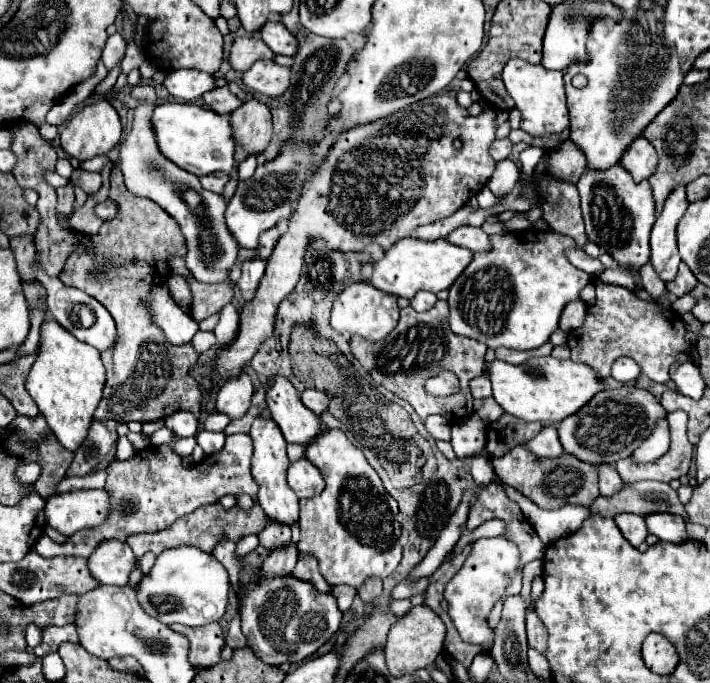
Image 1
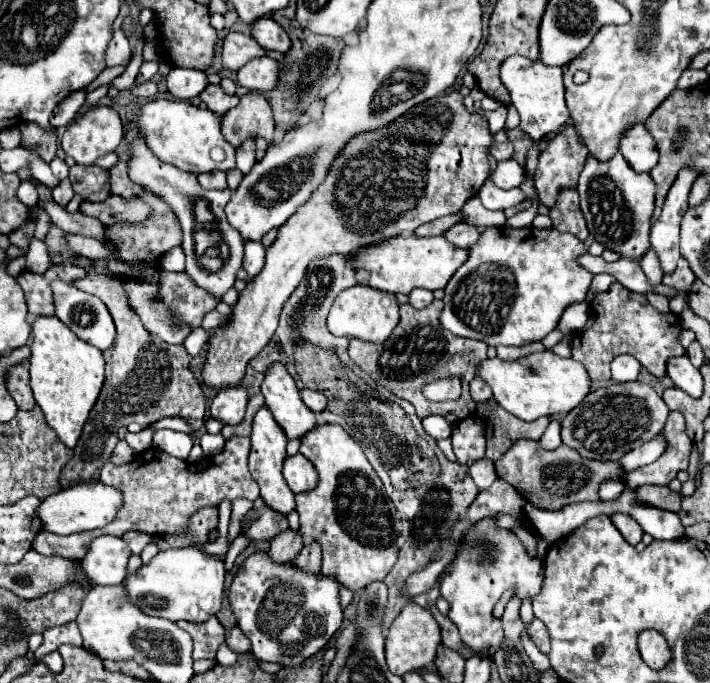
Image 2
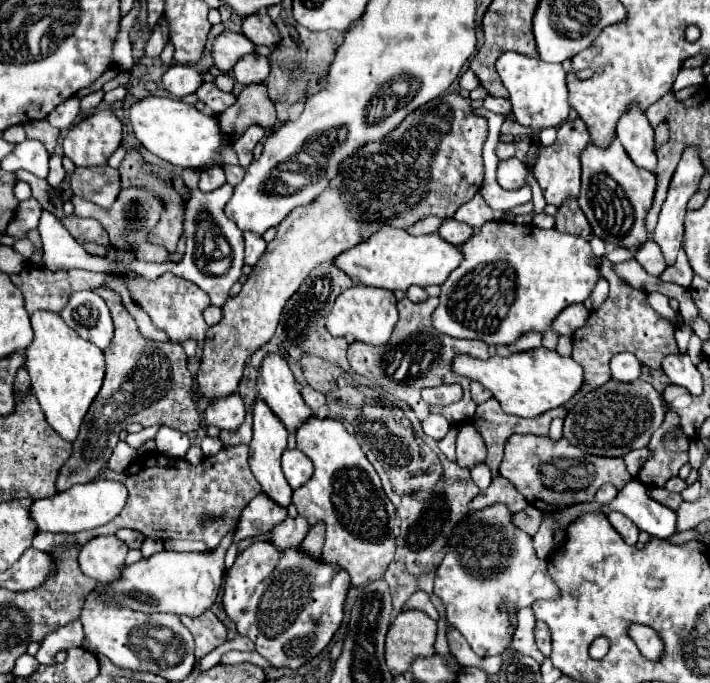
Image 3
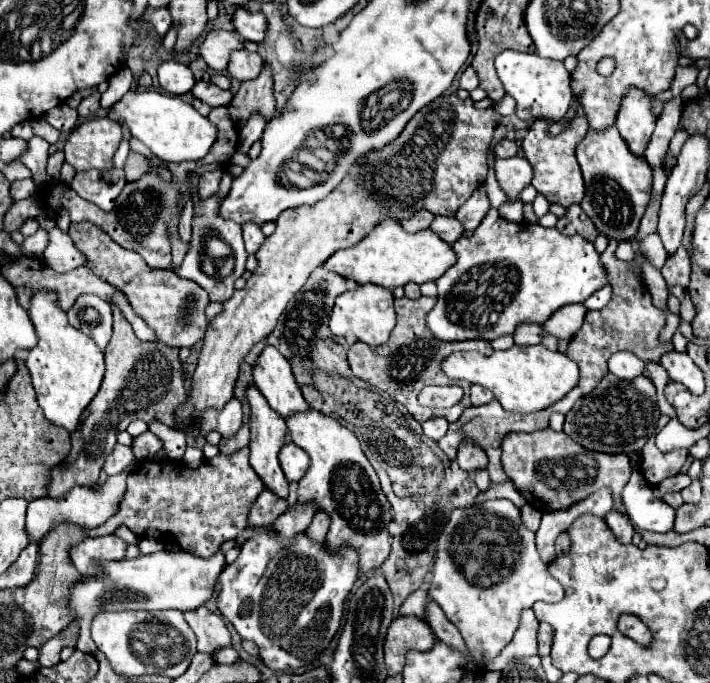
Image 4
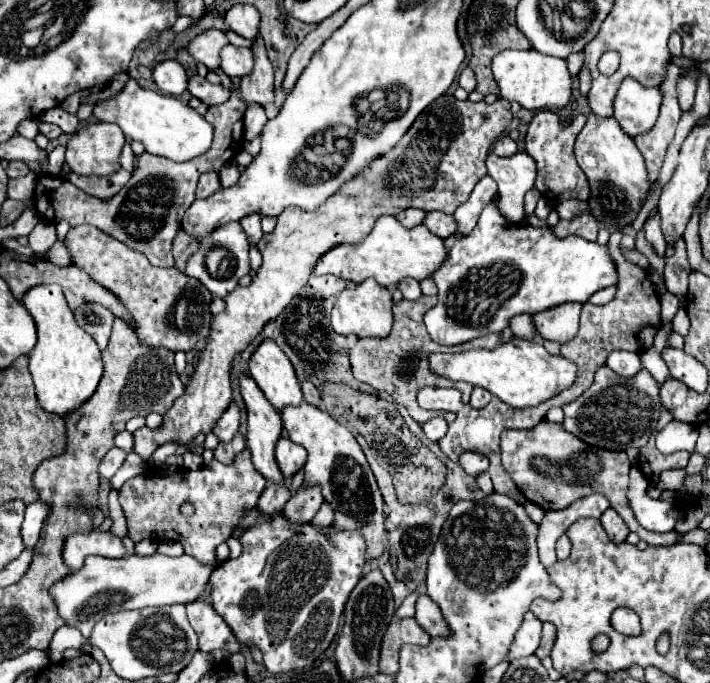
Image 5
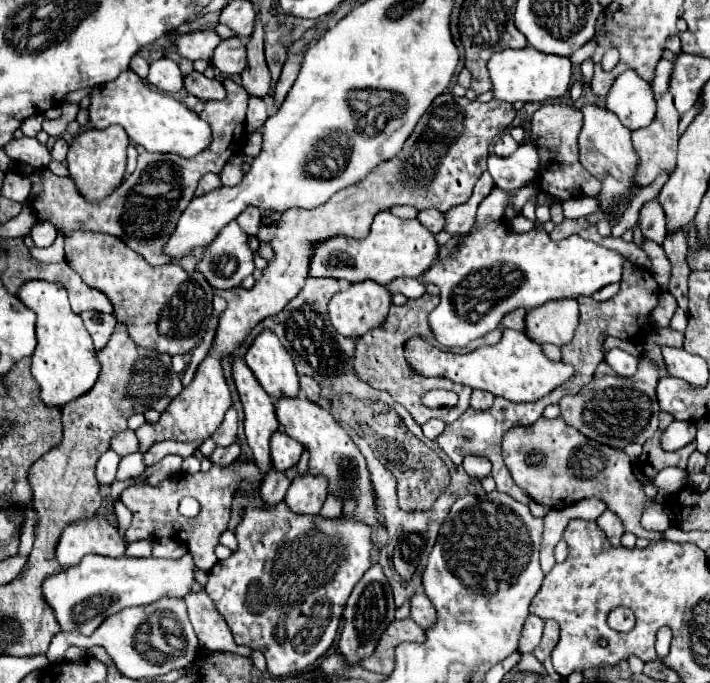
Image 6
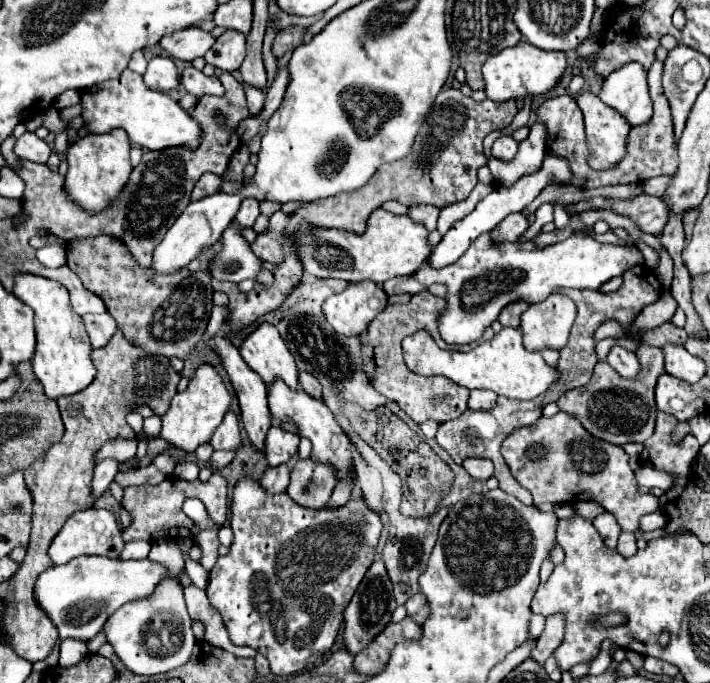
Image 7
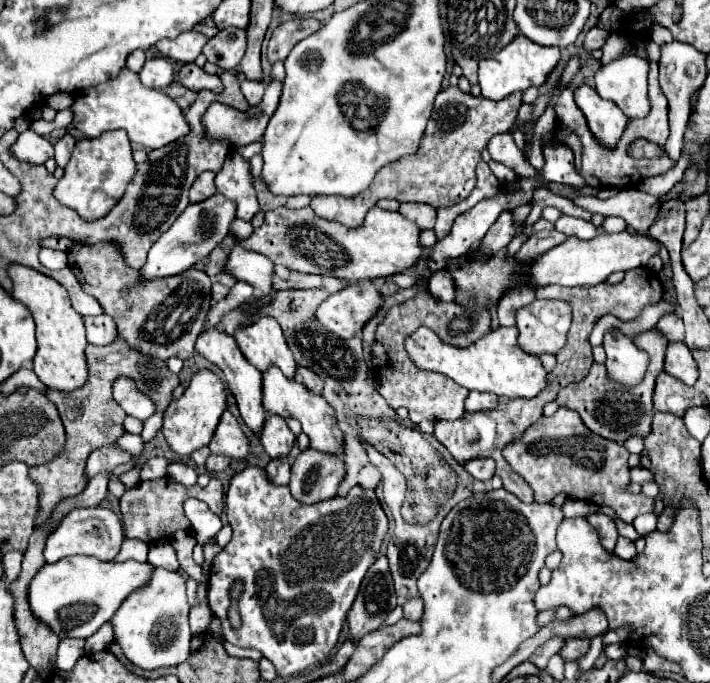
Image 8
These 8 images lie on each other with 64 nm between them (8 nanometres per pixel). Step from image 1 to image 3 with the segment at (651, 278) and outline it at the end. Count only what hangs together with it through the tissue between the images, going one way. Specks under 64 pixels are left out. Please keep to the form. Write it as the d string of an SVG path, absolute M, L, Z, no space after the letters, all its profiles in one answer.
M646 240L644 244L640 244L634 252L634 258L644 266L644 270L652 276L658 276L664 268L666 268L666 260L662 256L662 250L658 248L658 244L654 240Z

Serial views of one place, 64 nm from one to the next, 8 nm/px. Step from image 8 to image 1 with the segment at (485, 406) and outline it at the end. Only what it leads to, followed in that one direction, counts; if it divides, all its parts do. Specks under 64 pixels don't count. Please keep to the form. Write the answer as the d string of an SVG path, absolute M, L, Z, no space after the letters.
M478 376L470 382L470 392L474 398L490 398L492 396L492 386L488 376Z

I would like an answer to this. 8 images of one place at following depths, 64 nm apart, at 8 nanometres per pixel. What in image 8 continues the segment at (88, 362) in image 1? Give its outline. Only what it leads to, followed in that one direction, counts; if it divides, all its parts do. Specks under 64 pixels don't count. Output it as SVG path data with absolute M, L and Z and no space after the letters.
M10 264L8 276L12 278L12 298L22 302L34 322L36 322L36 340L38 340L38 352L34 356L34 372L36 376L54 390L70 392L74 388L80 388L86 382L88 370L84 360L84 348L86 348L86 334L84 334L84 318L70 306L68 292L56 284L54 278L36 272L22 264Z

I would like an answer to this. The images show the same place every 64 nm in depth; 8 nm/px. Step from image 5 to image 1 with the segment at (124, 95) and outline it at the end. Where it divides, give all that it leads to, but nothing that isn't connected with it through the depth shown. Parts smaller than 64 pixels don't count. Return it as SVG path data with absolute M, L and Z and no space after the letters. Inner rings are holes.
M162 102L156 104L150 122L162 156L172 160L182 170L196 176L218 170L230 174L234 170L234 140L228 116L220 116L210 108L202 108L190 102ZM216 152L220 154L220 158L214 158Z

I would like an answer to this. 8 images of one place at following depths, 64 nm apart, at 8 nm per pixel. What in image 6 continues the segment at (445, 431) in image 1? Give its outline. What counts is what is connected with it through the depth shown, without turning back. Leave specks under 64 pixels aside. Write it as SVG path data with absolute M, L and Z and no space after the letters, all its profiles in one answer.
M428 420L424 426L422 426L422 432L426 438L430 440L436 440L440 436L440 430L444 430L444 422L442 420Z

